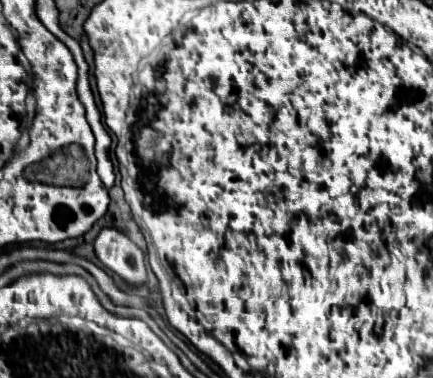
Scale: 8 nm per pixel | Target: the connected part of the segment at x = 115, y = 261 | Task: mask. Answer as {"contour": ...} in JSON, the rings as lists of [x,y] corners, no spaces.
{"contour":[[[103,228],[95,238],[93,246],[103,266],[119,274],[125,282],[129,284],[147,282],[143,250],[135,242],[131,242],[131,238],[125,236],[121,230]]]}

